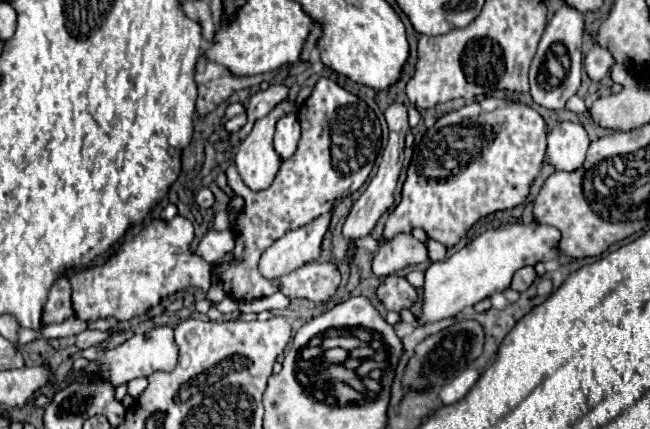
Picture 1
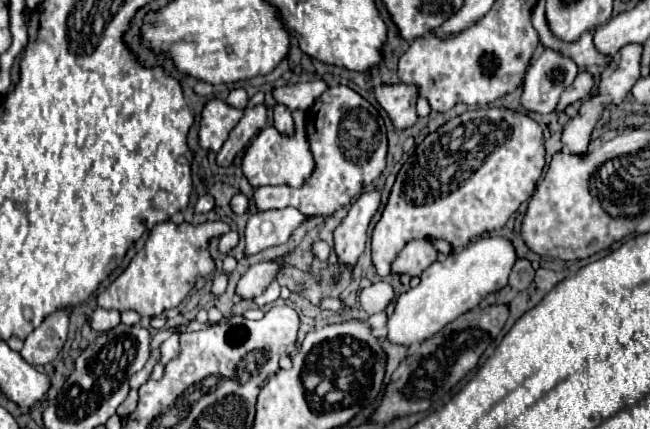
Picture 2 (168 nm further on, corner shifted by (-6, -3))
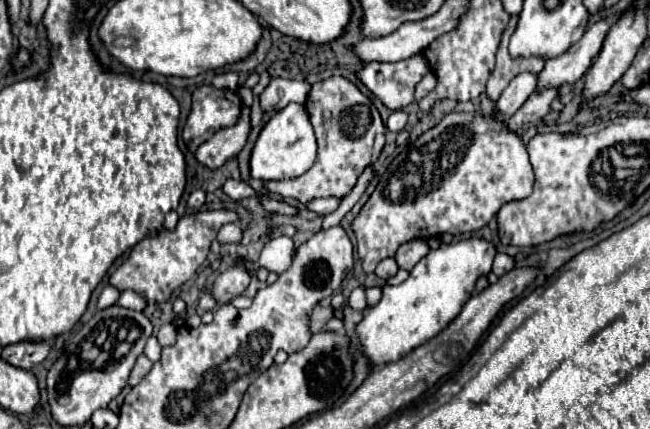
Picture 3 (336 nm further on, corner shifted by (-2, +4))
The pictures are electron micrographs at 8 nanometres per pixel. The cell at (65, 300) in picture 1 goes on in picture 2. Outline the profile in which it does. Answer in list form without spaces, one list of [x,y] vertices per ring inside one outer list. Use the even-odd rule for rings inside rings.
[[[58,309],[52,315],[48,315],[36,329],[36,333],[32,331],[26,337],[24,349],[20,351],[22,359],[28,361],[30,365],[50,363],[66,341],[68,319],[70,319],[70,309]]]

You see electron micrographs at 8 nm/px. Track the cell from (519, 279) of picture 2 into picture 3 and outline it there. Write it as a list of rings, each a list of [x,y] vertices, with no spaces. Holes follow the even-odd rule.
[[[498,254],[498,256],[494,258],[492,272],[494,272],[496,276],[502,276],[502,274],[506,274],[506,272],[512,270],[512,268],[514,268],[514,258],[510,258],[508,254]]]

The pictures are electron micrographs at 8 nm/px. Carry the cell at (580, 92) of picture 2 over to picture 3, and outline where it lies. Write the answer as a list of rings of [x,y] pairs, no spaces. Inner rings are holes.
[[[548,88],[548,90],[542,90],[542,92],[534,92],[504,124],[508,128],[508,132],[518,132],[524,124],[528,122],[538,122],[542,120],[548,112],[550,112],[550,102],[556,98],[556,90],[554,88]]]

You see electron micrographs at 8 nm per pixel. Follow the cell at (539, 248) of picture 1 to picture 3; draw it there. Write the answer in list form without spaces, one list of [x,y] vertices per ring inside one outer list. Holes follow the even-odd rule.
[[[470,238],[454,244],[440,244],[440,248],[430,250],[428,256],[424,256],[412,268],[406,282],[398,286],[384,286],[380,302],[376,306],[366,308],[362,320],[356,326],[356,332],[360,338],[360,352],[370,360],[372,368],[380,364],[388,364],[392,360],[400,360],[404,352],[412,352],[412,348],[418,348],[420,344],[424,344],[424,340],[430,340],[432,336],[436,336],[440,328],[446,328],[460,314],[460,308],[466,304],[466,300],[472,296],[476,278],[482,274],[486,276],[492,270],[494,256],[496,256],[494,244],[484,238]]]

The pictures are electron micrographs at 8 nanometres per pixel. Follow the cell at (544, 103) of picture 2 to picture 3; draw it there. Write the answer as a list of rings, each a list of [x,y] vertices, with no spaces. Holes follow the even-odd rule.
[[[524,72],[520,76],[516,76],[500,94],[500,98],[496,100],[496,108],[494,108],[494,118],[496,120],[508,120],[524,102],[526,98],[534,92],[536,88],[536,74]]]

